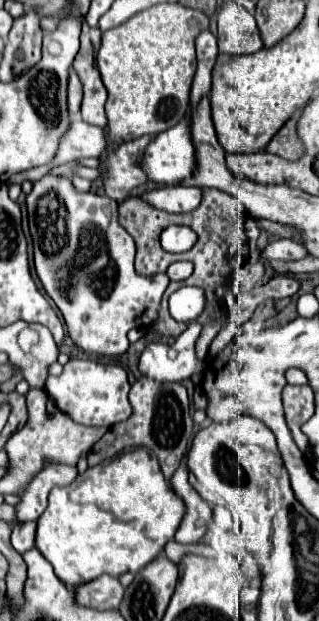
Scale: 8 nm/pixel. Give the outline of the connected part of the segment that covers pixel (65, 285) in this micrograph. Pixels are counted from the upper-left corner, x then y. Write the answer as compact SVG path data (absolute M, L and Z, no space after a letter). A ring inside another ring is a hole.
M45 174L43 178L35 180L33 190L27 196L29 230L33 238L33 248L35 250L55 250L55 252L35 252L37 276L43 282L45 292L53 298L53 302L61 310L65 324L67 324L69 338L85 352L103 354L103 356L123 354L130 345L127 332L131 328L147 328L155 322L161 322L159 304L161 304L163 292L169 286L167 274L139 276L135 272L133 268L135 244L133 244L133 238L125 232L125 228L117 224L119 222L117 208L119 204L111 200L109 196L97 196L95 192L77 192L73 188L71 178L53 176L53 174ZM115 292L121 292L121 296L109 302L109 296Z

